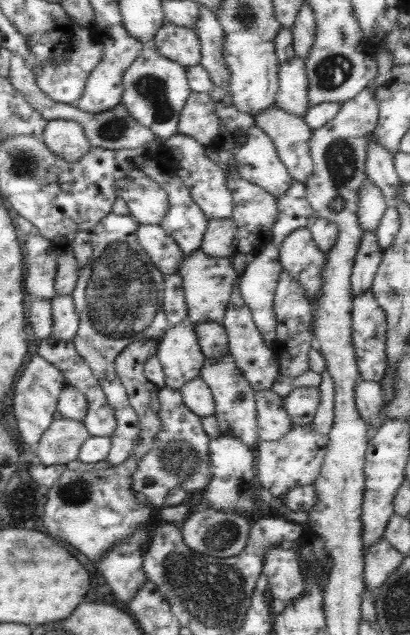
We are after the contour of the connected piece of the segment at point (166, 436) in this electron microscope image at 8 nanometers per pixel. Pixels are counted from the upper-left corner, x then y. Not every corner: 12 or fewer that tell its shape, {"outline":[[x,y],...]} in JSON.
{"outline":[[179,390],[158,392],[159,434],[131,490],[157,511],[211,482],[210,436]]}

